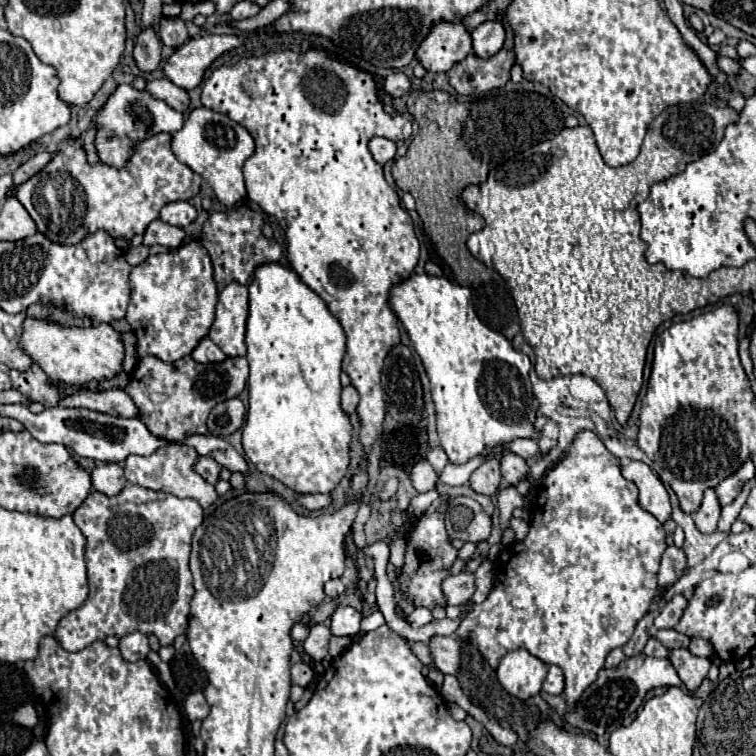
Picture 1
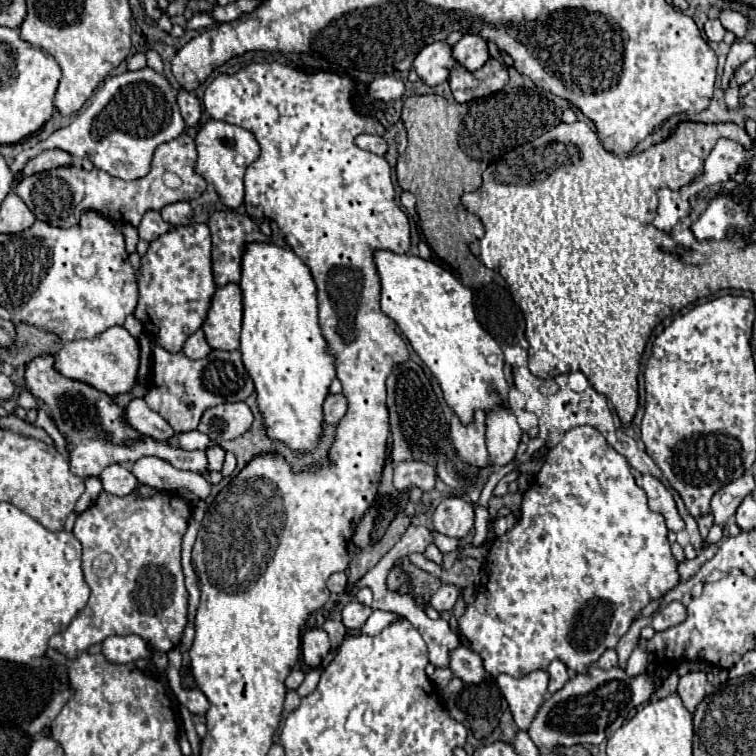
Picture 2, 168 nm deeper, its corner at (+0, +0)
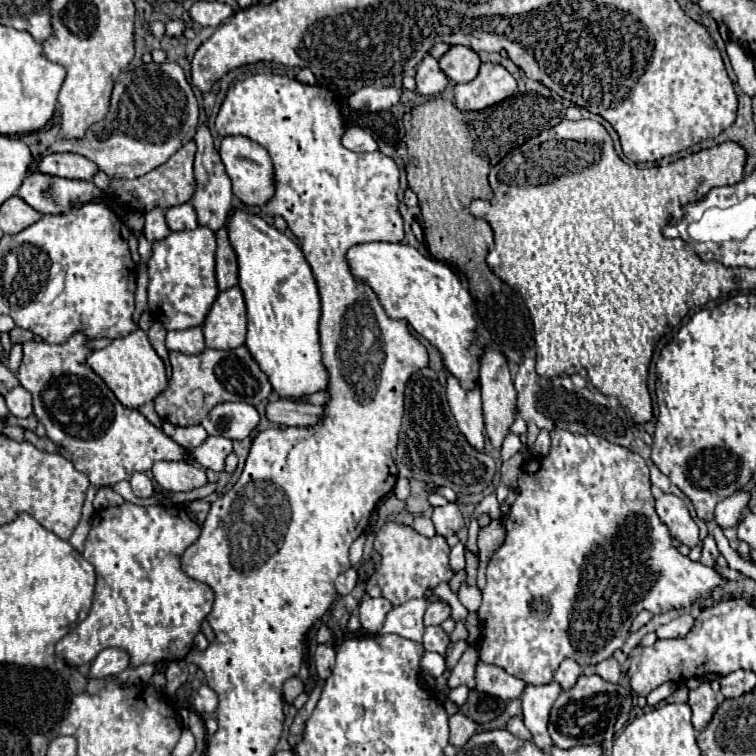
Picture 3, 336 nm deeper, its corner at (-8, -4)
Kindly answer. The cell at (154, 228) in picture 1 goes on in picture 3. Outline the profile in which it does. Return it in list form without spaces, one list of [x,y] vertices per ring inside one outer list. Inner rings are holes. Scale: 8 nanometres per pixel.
[[[153,209],[145,215],[145,229],[143,229],[143,235],[147,237],[147,241],[155,243],[155,241],[161,241],[165,237],[171,235],[171,229],[167,227],[165,223],[165,213],[161,209]]]

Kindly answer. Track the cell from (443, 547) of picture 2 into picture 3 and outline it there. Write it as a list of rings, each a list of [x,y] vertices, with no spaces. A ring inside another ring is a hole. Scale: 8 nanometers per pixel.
[[[417,517],[413,527],[415,527],[415,531],[417,531],[419,535],[423,535],[423,537],[435,537],[435,535],[437,535],[437,531],[435,531],[435,527],[433,527],[433,521],[427,519],[427,517]]]

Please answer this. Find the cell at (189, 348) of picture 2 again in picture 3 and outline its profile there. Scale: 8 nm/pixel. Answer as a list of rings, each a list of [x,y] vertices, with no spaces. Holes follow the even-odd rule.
[[[201,327],[185,329],[185,331],[169,331],[167,333],[167,349],[169,351],[179,351],[185,355],[199,355],[203,353],[205,347],[205,337]]]

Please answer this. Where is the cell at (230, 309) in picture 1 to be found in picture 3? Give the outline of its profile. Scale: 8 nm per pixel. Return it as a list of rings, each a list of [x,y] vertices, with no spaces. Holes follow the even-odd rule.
[[[231,287],[229,291],[219,293],[201,329],[209,349],[231,351],[245,345],[247,309],[239,287]]]

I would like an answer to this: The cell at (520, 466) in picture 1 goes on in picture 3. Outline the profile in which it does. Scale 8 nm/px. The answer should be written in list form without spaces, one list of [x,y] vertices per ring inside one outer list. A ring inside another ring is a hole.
[[[485,349],[485,355],[481,359],[481,371],[479,371],[479,383],[481,383],[481,397],[483,397],[483,415],[485,415],[485,433],[491,441],[491,445],[501,451],[503,439],[509,435],[509,427],[515,421],[517,413],[517,389],[513,385],[507,359],[493,349]]]

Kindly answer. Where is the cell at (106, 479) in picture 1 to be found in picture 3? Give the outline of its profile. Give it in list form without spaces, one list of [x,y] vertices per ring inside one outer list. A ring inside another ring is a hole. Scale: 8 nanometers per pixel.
[[[133,473],[131,479],[129,479],[129,483],[131,483],[133,493],[135,493],[137,497],[141,497],[141,499],[147,499],[147,497],[151,497],[151,495],[155,493],[153,481],[151,481],[145,473]]]

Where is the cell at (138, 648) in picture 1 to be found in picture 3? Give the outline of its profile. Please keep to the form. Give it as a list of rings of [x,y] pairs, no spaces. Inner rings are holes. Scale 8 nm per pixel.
[[[109,647],[95,657],[91,671],[89,671],[89,677],[103,679],[103,677],[109,677],[109,675],[119,675],[121,671],[125,671],[129,667],[129,661],[131,661],[131,657],[125,649]]]

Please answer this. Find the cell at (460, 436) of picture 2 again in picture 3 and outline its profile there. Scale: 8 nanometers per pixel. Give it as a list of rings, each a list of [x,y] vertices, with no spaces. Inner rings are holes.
[[[447,375],[447,401],[453,417],[457,419],[459,431],[467,437],[467,441],[477,449],[485,449],[485,425],[481,411],[481,393],[479,389],[463,391],[453,375]]]

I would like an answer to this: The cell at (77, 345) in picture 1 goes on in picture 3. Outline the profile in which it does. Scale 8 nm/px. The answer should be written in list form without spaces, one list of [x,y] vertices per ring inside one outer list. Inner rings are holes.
[[[137,329],[125,337],[115,339],[103,349],[93,351],[87,357],[87,365],[109,385],[109,389],[115,393],[115,397],[129,409],[137,409],[147,401],[153,401],[165,387],[167,387],[167,377],[165,377],[165,365],[151,347],[147,333]]]

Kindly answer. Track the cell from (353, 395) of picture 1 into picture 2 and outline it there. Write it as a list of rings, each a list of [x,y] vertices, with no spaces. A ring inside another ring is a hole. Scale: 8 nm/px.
[[[329,395],[323,403],[323,421],[327,425],[337,425],[347,411],[347,399],[343,395]]]

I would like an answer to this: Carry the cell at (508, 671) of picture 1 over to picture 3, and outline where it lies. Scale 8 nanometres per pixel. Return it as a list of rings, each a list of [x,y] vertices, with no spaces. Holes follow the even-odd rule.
[[[555,681],[547,685],[525,685],[523,689],[523,695],[521,695],[523,723],[531,731],[533,743],[539,749],[553,747],[547,733],[547,721],[549,721],[549,711],[559,693],[561,693],[561,687]]]

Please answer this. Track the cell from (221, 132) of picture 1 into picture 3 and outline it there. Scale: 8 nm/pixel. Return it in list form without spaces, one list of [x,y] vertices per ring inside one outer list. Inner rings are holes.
[[[227,135],[227,137],[221,137],[219,155],[233,183],[233,195],[239,197],[241,203],[249,207],[253,205],[261,207],[273,197],[273,165],[271,165],[271,157],[265,147],[261,147],[259,143],[243,135]]]

